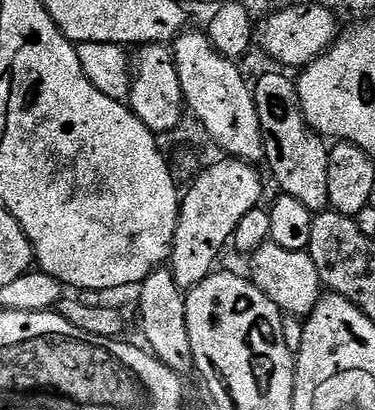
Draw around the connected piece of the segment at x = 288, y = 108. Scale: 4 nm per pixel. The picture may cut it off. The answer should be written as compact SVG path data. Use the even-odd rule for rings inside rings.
M264 74L252 86L252 99L256 105L260 125L260 145L263 161L268 161L268 170L276 181L277 191L294 196L313 212L329 209L326 192L326 164L329 147L325 139L308 127L296 99L293 79L284 74Z

